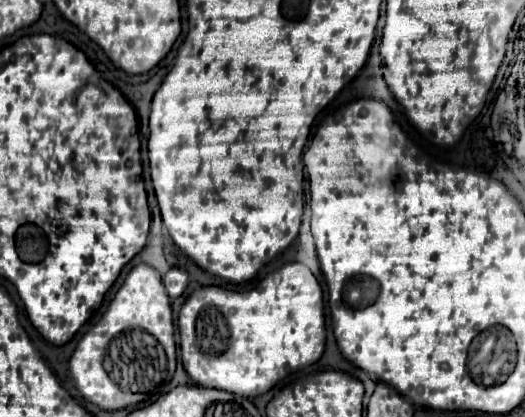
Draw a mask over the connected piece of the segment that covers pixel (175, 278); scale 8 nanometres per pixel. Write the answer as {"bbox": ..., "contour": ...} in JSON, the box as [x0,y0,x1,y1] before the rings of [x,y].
{"bbox":[163,268,189,298],"contour":[[[171,268],[167,274],[163,274],[163,284],[165,284],[165,288],[167,288],[167,294],[169,294],[171,298],[177,298],[177,296],[181,296],[183,290],[187,288],[189,276],[187,276],[187,272],[181,270],[181,268]]]}

